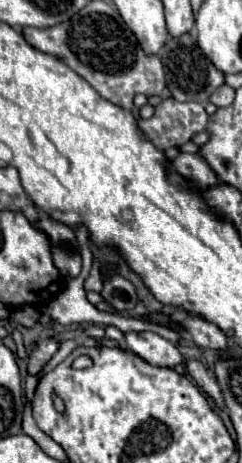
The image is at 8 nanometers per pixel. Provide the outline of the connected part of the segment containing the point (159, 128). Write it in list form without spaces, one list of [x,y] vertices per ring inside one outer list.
[[[166,98],[154,108],[152,118],[138,120],[138,128],[158,150],[166,150],[188,142],[194,134],[206,128],[206,122],[208,114],[202,104]]]

